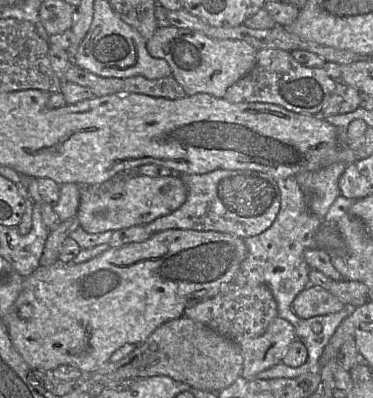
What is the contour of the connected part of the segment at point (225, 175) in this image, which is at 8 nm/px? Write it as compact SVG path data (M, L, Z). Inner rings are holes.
M218 169L205 174L175 174L187 189L187 199L172 213L143 225L156 233L169 229L216 231L241 238L267 230L280 210L280 191L276 180L258 171Z

